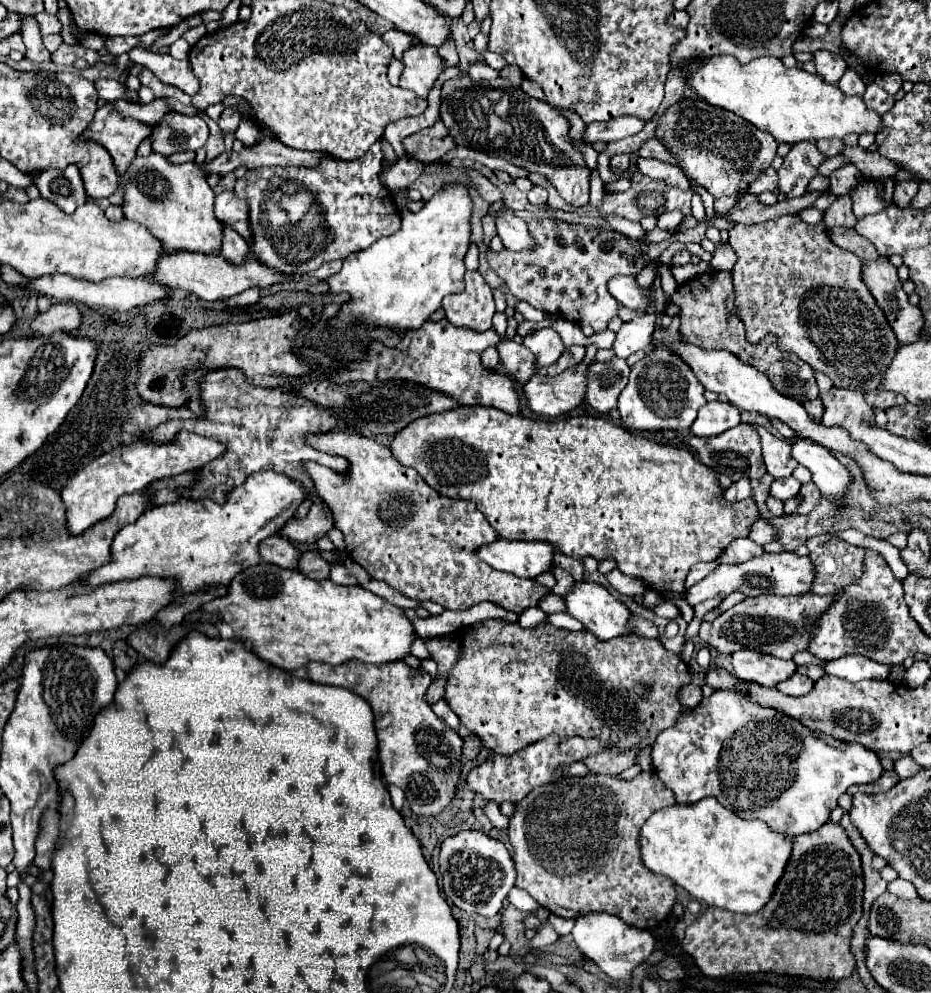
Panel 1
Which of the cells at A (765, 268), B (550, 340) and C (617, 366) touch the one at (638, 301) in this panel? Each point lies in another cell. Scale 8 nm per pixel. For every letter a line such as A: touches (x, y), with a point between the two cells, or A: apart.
A: apart
B: apart
C: apart

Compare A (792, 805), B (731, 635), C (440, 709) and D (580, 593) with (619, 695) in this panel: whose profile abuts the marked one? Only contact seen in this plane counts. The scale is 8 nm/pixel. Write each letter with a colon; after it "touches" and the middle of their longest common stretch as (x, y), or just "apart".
A: touches (669, 726)
B: apart
C: touches (452, 710)
D: touches (604, 641)

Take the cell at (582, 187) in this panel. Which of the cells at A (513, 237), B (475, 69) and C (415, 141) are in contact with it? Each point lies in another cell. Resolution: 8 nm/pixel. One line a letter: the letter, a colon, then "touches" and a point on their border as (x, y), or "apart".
A: apart
B: touches (481, 78)
C: touches (448, 132)

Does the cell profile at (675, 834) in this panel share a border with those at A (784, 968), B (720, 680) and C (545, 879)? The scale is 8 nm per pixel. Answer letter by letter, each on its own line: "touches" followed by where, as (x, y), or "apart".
A: touches (768, 901)
B: apart
C: touches (640, 849)

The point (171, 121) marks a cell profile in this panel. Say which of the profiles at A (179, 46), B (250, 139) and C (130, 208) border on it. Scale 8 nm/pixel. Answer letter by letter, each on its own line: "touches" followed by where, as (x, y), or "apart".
A: apart
B: apart
C: touches (160, 153)

